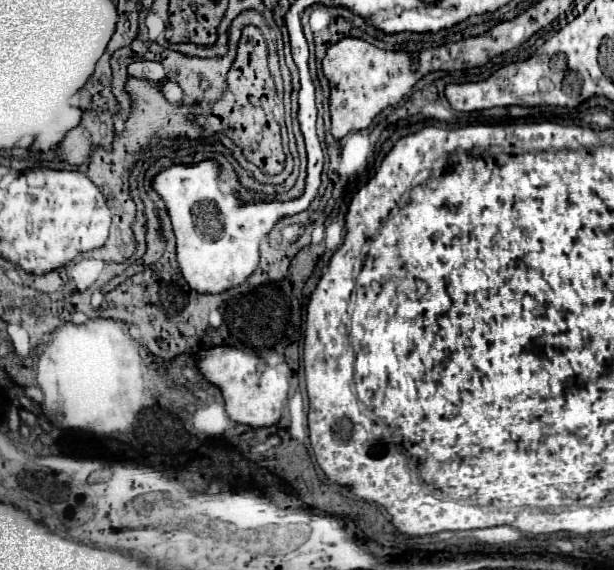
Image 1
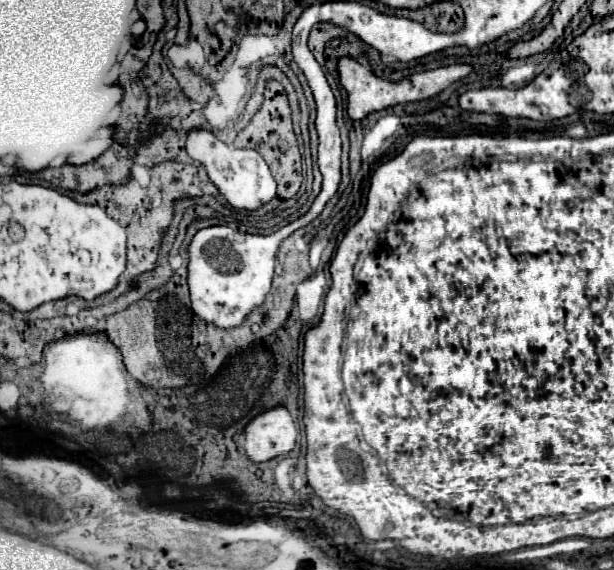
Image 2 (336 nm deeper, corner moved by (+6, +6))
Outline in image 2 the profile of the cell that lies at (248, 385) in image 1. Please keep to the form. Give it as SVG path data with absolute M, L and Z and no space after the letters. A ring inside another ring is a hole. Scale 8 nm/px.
M271 407L255 415L245 425L245 451L251 461L269 461L295 447L297 427L291 413L283 407Z

